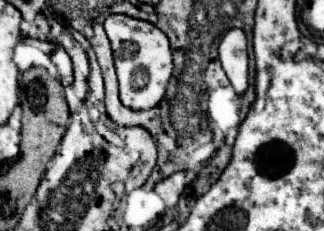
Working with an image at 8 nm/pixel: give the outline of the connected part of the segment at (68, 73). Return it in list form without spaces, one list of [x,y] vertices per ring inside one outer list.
[[[54,49],[52,53],[50,53],[50,61],[52,61],[52,65],[56,67],[56,71],[58,71],[58,75],[60,75],[60,79],[62,79],[62,85],[64,87],[72,87],[72,81],[74,81],[74,71],[72,71],[72,61],[70,61],[70,57],[66,55],[66,51],[62,51],[62,49]]]

